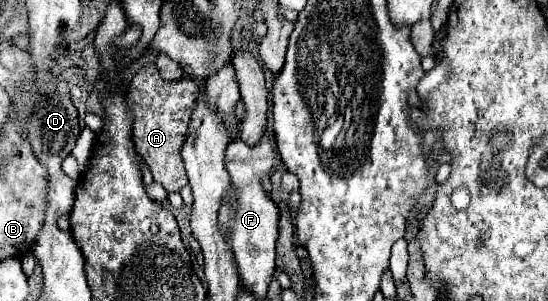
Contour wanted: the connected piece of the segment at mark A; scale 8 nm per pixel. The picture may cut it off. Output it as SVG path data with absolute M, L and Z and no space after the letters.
M156 65L142 67L130 87L128 87L128 107L132 113L132 141L136 153L148 163L152 177L160 183L166 193L176 193L184 185L188 185L182 145L188 135L188 127L192 121L192 113L196 109L196 101L200 97L200 85L194 79L180 79L174 83L164 83Z

